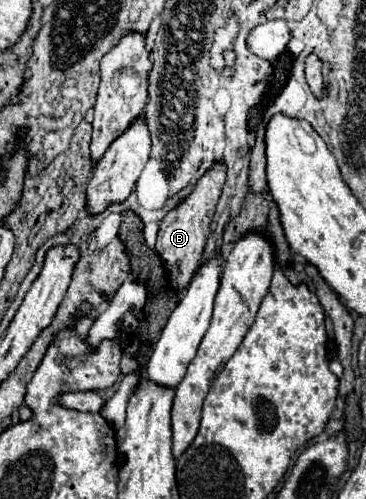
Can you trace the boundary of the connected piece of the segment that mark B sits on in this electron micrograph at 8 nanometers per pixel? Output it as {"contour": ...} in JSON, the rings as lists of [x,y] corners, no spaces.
{"contour":[[[217,161],[199,181],[197,185],[193,187],[193,191],[177,205],[173,207],[165,219],[161,221],[161,227],[159,227],[159,235],[157,235],[157,253],[163,257],[165,261],[165,269],[169,271],[169,279],[171,279],[171,285],[177,289],[177,291],[183,291],[185,285],[193,279],[199,263],[201,263],[201,255],[203,255],[203,247],[205,247],[205,241],[207,241],[207,235],[209,235],[209,225],[213,221],[213,215],[215,215],[215,207],[217,207],[217,201],[219,201],[219,195],[221,195],[221,189],[223,189],[223,183],[225,183],[225,171],[227,171],[227,165],[223,161]]]}

